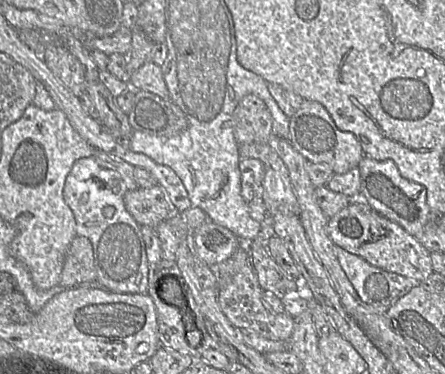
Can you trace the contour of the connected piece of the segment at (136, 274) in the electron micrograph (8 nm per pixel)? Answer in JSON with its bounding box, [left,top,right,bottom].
[63,156,150,294]

